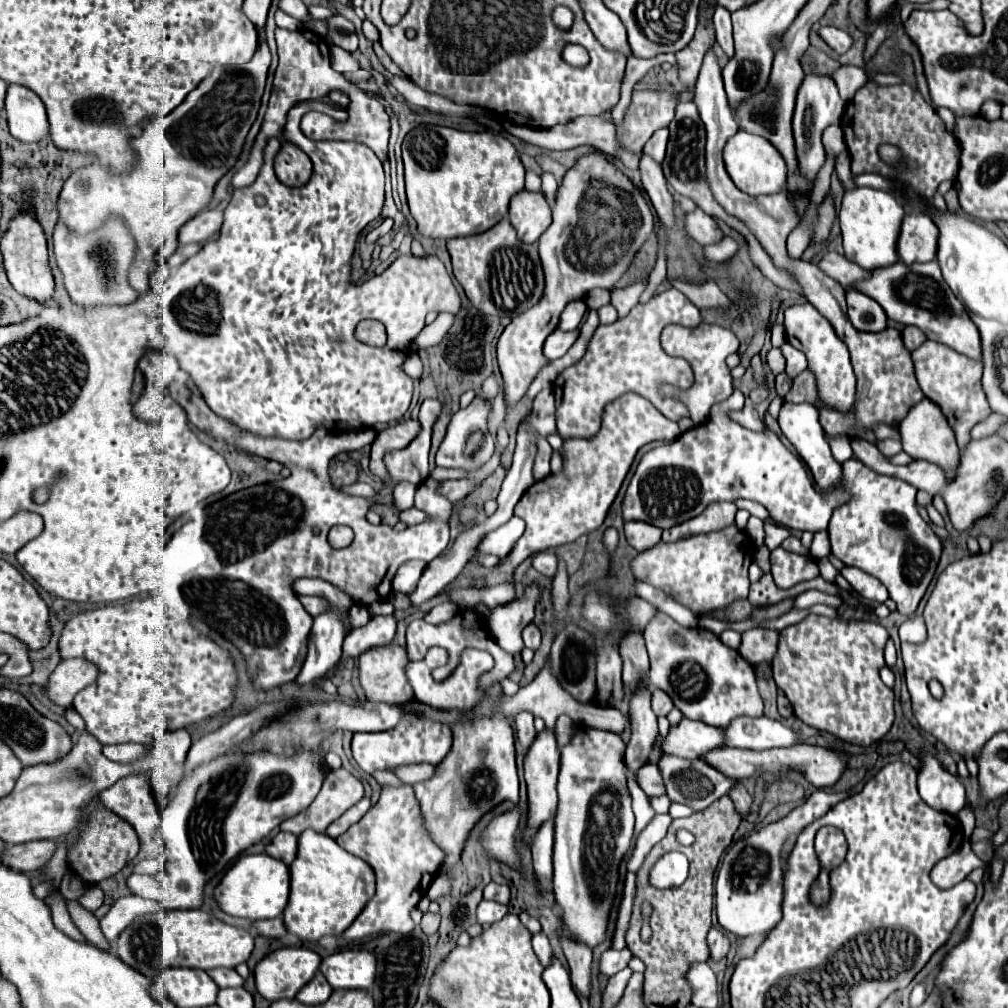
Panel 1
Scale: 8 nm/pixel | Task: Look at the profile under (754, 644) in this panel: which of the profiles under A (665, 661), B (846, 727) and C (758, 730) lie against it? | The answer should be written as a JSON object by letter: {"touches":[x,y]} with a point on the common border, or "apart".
{"A":{"touches":[743,658]},"B":{"touches":[775,646]},"C":"apart"}

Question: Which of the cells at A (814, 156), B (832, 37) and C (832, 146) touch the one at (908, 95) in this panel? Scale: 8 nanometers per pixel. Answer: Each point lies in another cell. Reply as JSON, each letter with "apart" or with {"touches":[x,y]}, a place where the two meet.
{"A":{"touches":[842,113]},"B":"apart","C":{"touches":[844,137]}}

